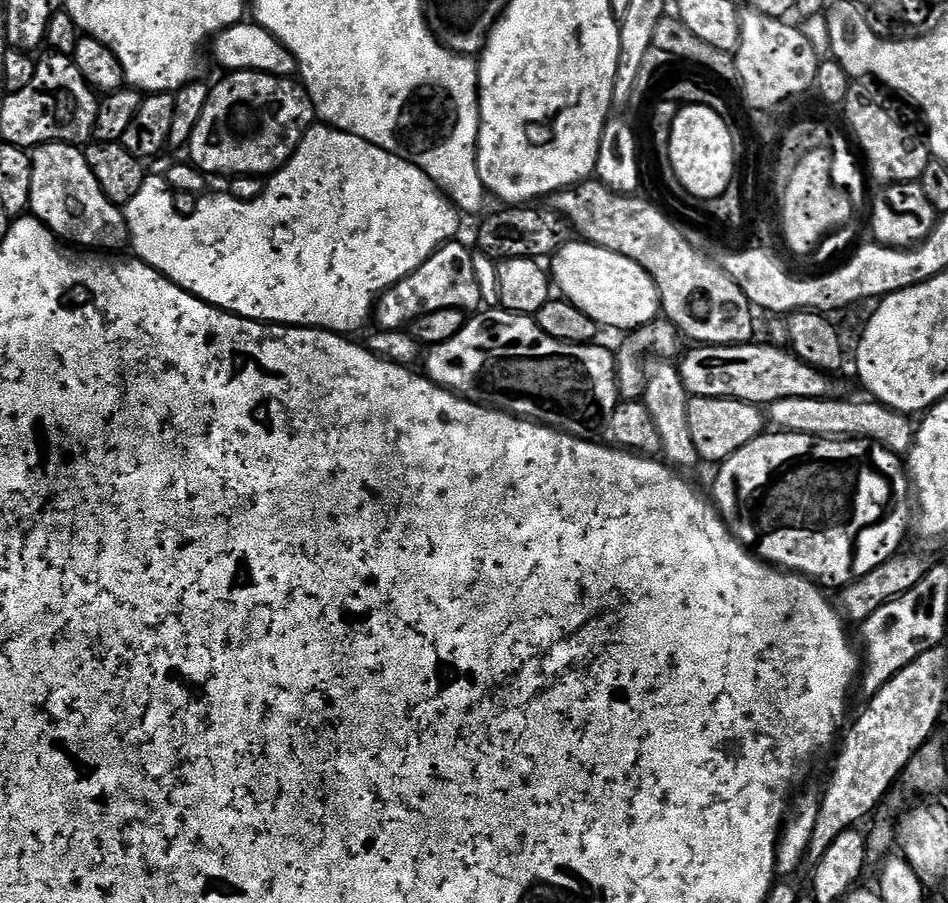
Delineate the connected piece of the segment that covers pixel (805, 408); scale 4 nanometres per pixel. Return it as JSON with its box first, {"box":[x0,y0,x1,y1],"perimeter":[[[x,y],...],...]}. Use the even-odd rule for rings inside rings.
{"box":[785,397,915,456],"perimeter":[[[824,397],[822,399],[788,398],[785,429],[791,432],[810,433],[815,436],[833,438],[861,438],[878,441],[896,455],[904,456],[912,445],[915,425],[905,413],[896,412],[873,400],[856,402],[841,398]]]}

